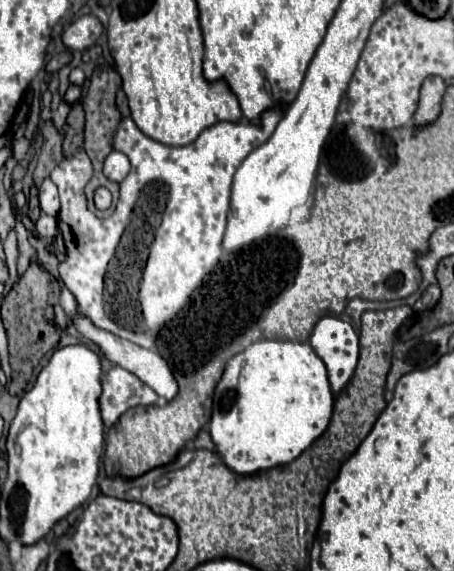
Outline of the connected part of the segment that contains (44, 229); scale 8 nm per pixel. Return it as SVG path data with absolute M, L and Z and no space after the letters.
M41 213L41 217L35 221L35 231L43 237L55 237L57 233L57 219L51 215Z

